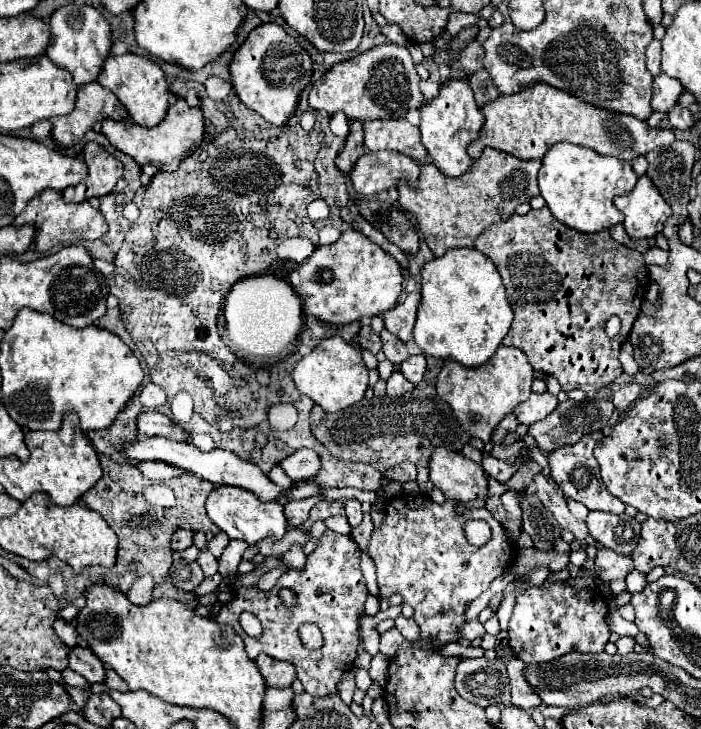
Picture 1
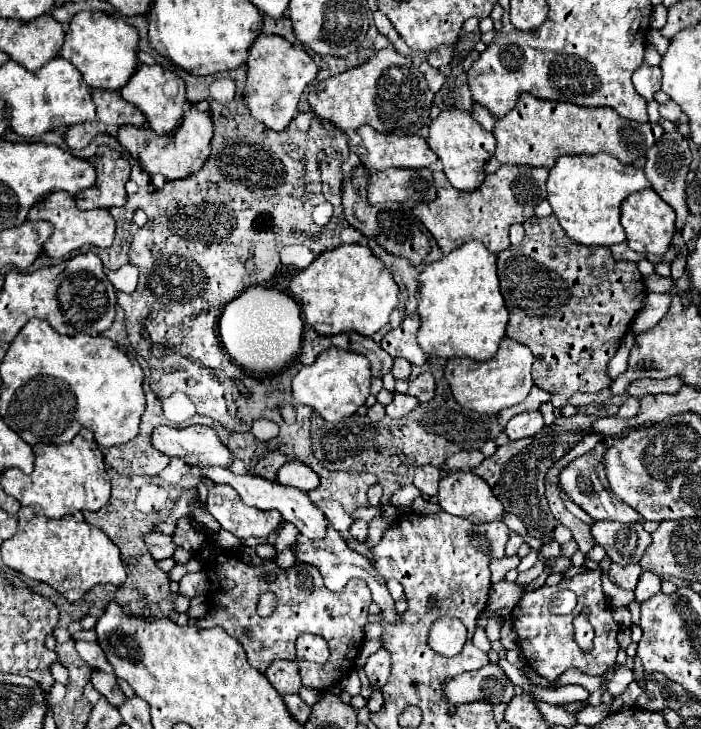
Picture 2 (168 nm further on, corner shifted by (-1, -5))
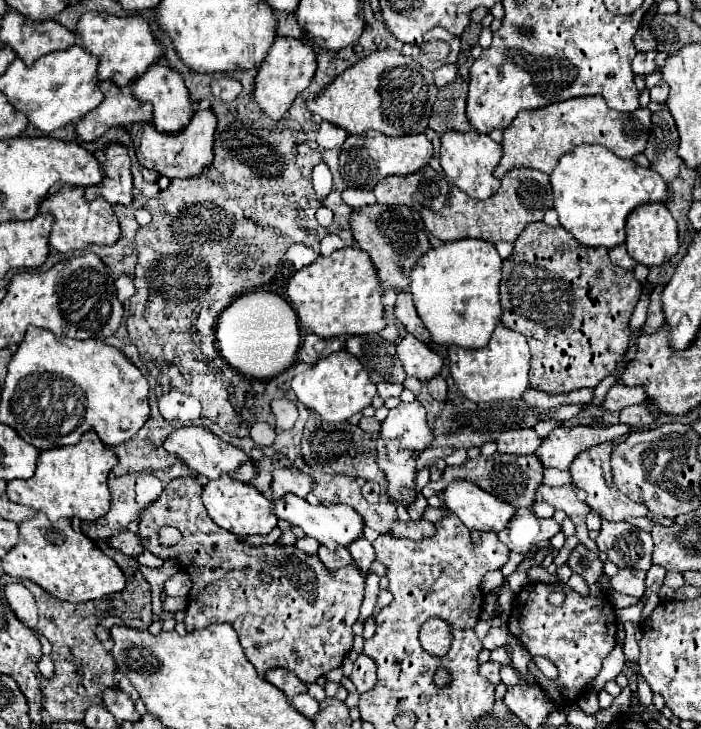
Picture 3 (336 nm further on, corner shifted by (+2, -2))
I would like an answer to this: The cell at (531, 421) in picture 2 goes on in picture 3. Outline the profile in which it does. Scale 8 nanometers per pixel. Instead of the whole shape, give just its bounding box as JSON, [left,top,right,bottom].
[496,429,542,455]

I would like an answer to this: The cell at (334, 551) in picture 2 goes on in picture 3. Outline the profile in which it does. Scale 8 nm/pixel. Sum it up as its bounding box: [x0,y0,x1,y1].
[318,547,354,569]

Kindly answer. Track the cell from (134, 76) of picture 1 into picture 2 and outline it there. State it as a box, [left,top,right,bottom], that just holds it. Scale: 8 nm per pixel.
[119,64,185,134]

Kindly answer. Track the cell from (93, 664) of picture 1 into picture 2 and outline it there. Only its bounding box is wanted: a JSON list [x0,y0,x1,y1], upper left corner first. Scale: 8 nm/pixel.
[91,670,125,706]

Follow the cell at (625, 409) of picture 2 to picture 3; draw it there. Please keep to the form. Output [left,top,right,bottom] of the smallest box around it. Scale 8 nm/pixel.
[620,405,652,429]

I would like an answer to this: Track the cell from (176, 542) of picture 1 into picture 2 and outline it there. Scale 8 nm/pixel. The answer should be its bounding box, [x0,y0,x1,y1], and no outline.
[145,532,175,560]

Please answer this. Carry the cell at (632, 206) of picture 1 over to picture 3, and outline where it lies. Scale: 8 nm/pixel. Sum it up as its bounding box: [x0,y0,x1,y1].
[626,203,680,267]

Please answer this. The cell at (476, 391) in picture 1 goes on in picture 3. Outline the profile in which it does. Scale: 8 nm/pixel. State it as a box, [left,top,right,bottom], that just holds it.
[448,323,530,403]

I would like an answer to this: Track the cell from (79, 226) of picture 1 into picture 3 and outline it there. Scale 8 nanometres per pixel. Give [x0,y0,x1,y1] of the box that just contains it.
[40,185,122,253]

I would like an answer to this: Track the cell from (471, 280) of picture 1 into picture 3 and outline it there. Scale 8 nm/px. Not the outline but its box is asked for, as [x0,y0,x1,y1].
[410,239,502,349]

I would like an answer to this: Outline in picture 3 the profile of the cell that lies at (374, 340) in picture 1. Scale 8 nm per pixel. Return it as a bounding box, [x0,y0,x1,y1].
[346,333,406,383]

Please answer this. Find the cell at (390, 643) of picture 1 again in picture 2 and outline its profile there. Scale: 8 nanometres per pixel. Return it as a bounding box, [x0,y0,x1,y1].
[363,646,391,686]

